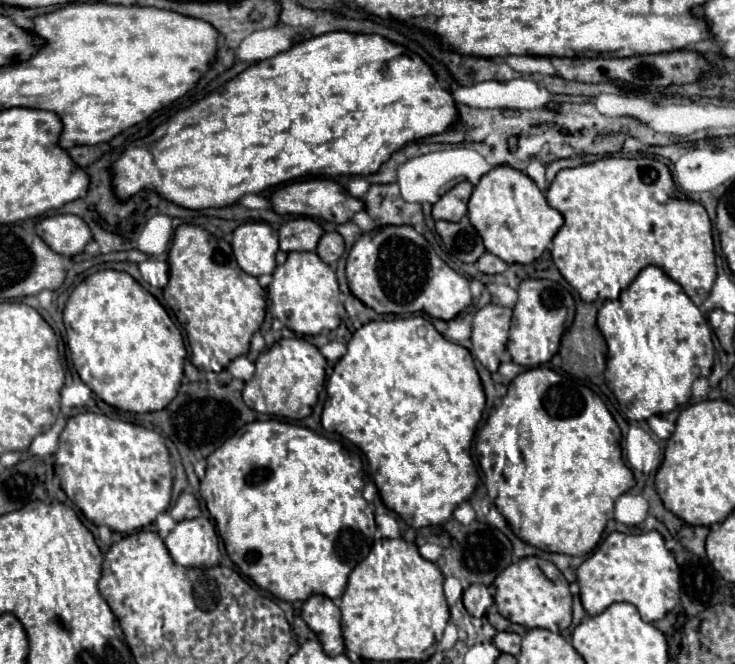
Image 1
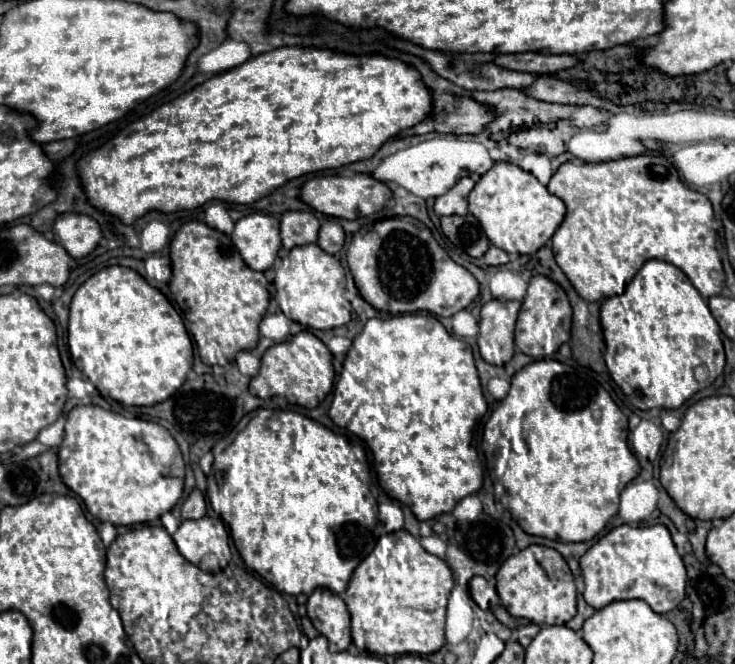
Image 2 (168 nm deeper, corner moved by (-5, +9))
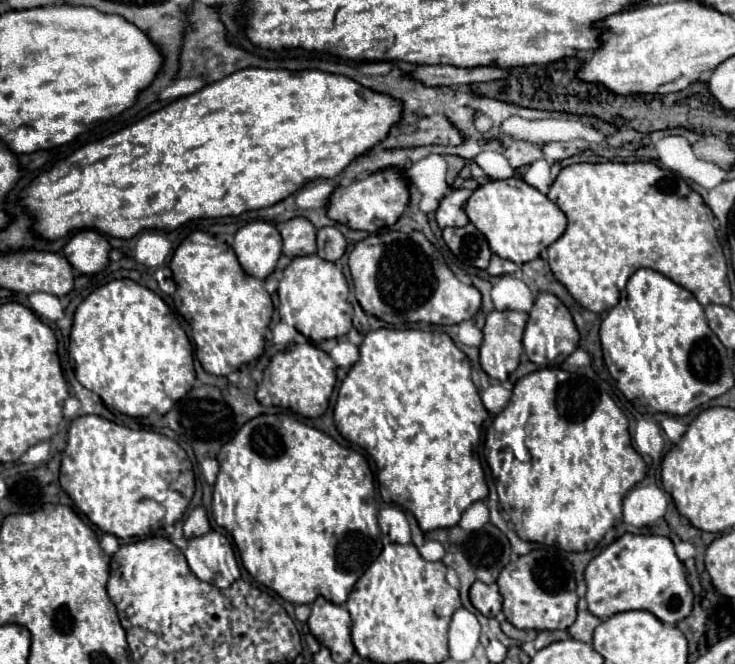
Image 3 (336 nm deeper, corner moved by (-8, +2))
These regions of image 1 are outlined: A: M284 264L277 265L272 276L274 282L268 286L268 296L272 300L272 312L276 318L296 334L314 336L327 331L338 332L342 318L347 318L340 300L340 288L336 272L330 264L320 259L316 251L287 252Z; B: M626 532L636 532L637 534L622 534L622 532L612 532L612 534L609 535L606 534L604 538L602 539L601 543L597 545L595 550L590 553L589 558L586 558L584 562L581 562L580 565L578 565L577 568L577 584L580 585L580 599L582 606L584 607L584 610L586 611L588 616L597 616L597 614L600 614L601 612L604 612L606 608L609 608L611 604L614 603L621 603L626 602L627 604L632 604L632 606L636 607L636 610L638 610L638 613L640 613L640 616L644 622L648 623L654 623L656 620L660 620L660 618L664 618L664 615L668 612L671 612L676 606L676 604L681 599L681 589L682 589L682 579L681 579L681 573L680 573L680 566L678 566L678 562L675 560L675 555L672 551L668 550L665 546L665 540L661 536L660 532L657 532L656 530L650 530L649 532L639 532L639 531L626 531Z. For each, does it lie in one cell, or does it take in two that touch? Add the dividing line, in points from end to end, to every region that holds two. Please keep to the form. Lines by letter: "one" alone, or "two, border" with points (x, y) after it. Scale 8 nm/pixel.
A: one
B: one

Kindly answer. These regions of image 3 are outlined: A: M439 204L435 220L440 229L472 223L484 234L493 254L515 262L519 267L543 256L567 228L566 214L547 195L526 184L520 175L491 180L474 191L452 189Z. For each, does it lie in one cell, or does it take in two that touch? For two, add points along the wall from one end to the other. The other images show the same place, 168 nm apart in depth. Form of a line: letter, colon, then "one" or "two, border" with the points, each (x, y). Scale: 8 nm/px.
A: two, border (473, 191), (463, 207), (470, 222)

